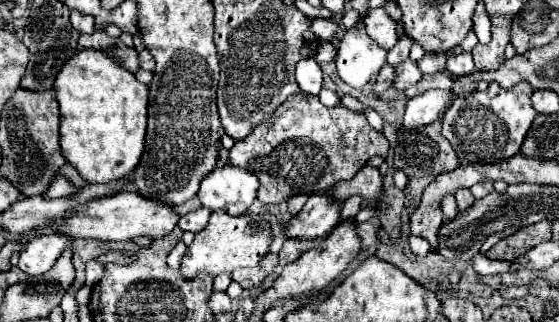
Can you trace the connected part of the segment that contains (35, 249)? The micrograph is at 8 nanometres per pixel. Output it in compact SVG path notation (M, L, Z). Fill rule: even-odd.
M42 234L32 238L20 254L18 268L26 272L30 278L40 276L52 268L58 260L58 254L70 244L70 238L62 238L62 234Z

